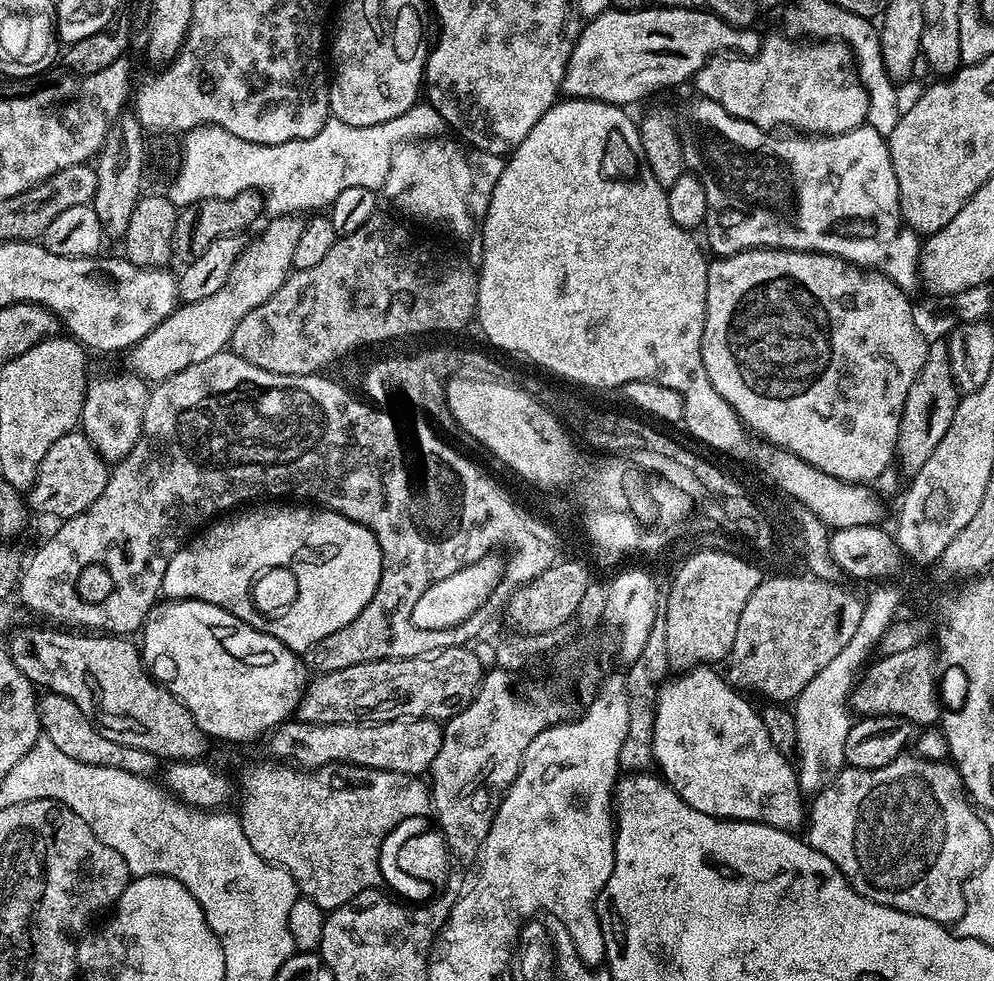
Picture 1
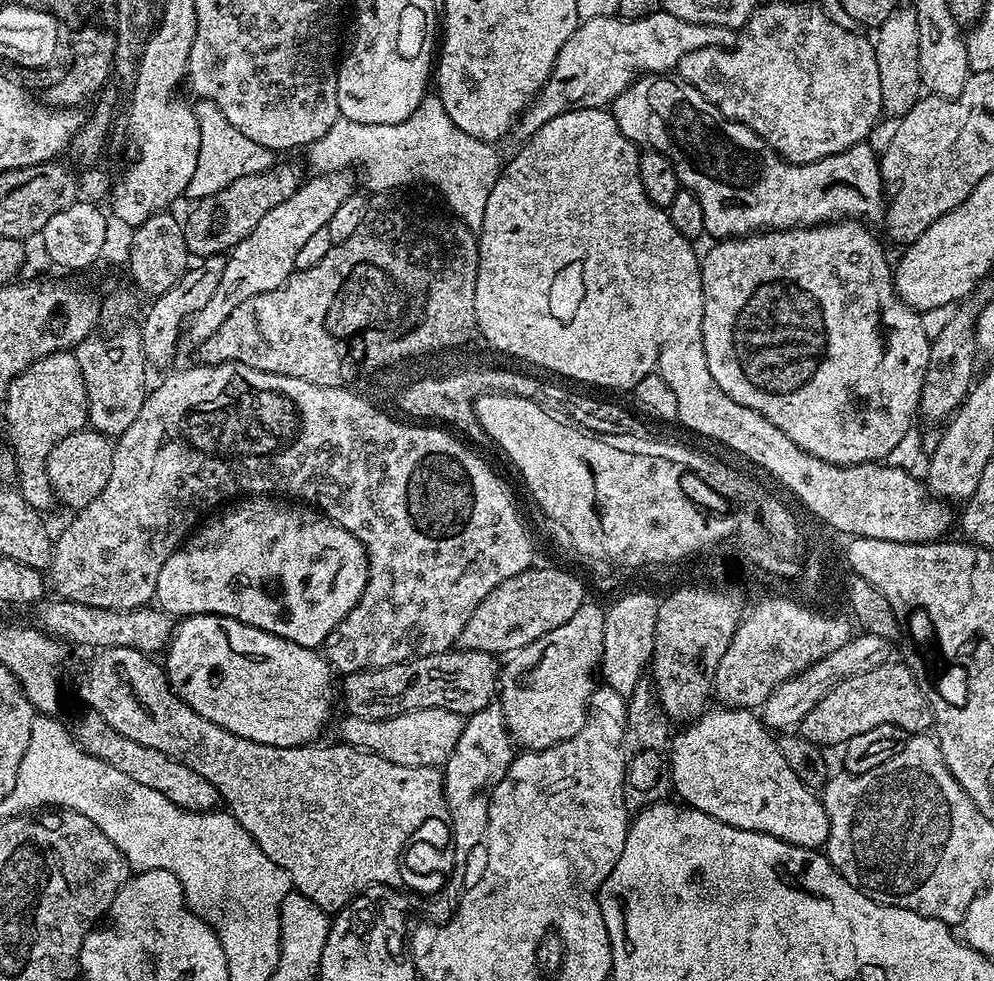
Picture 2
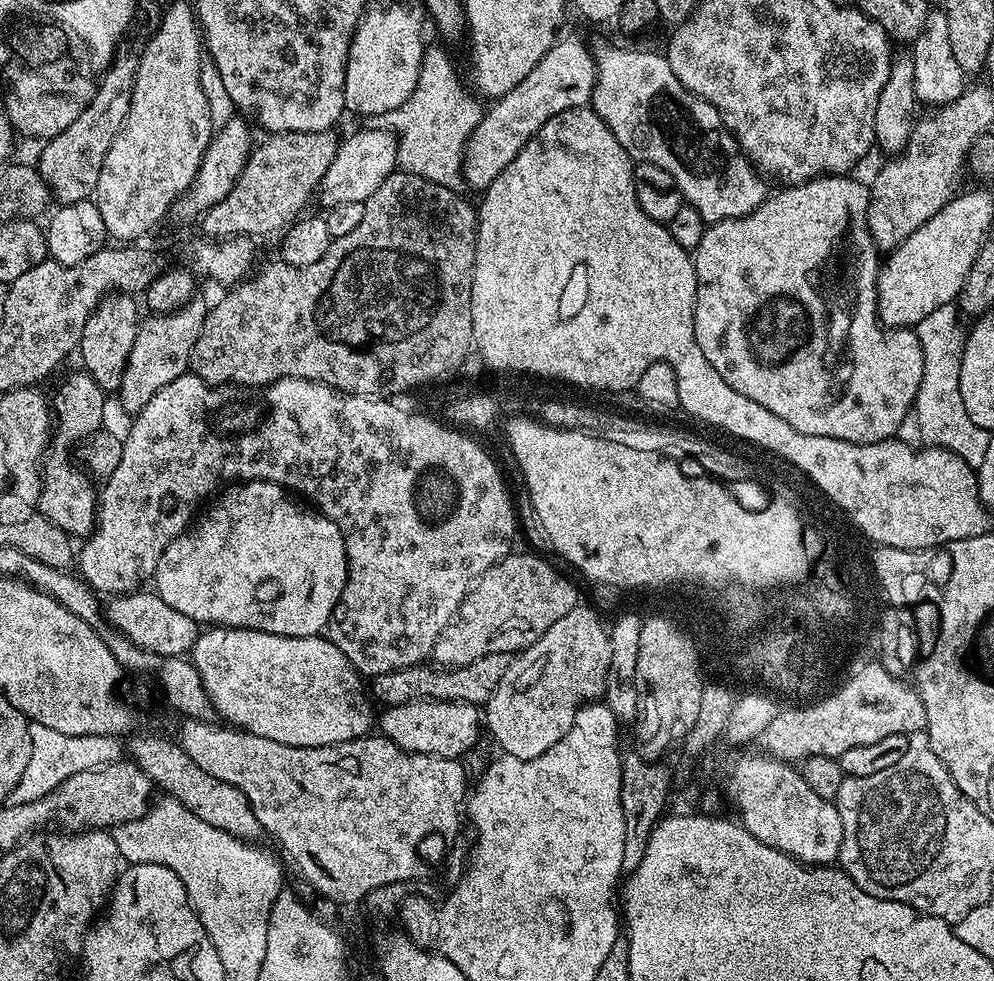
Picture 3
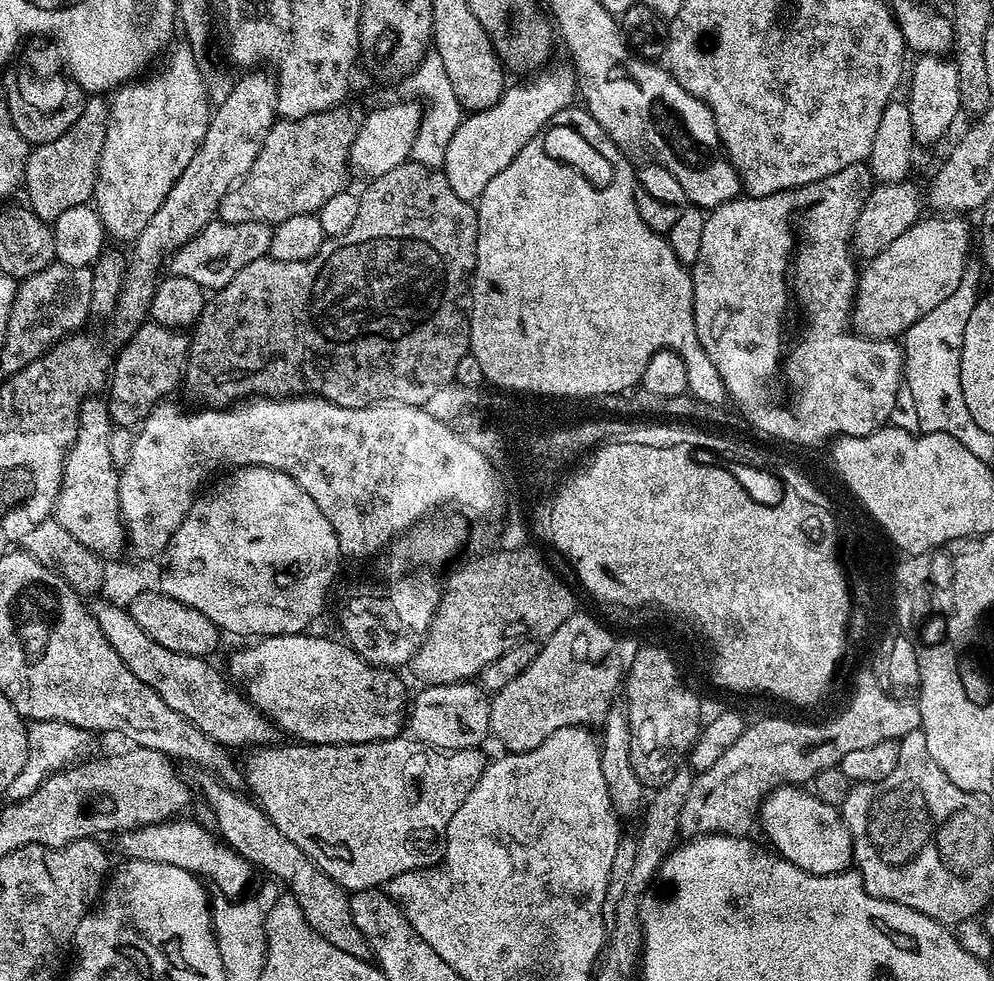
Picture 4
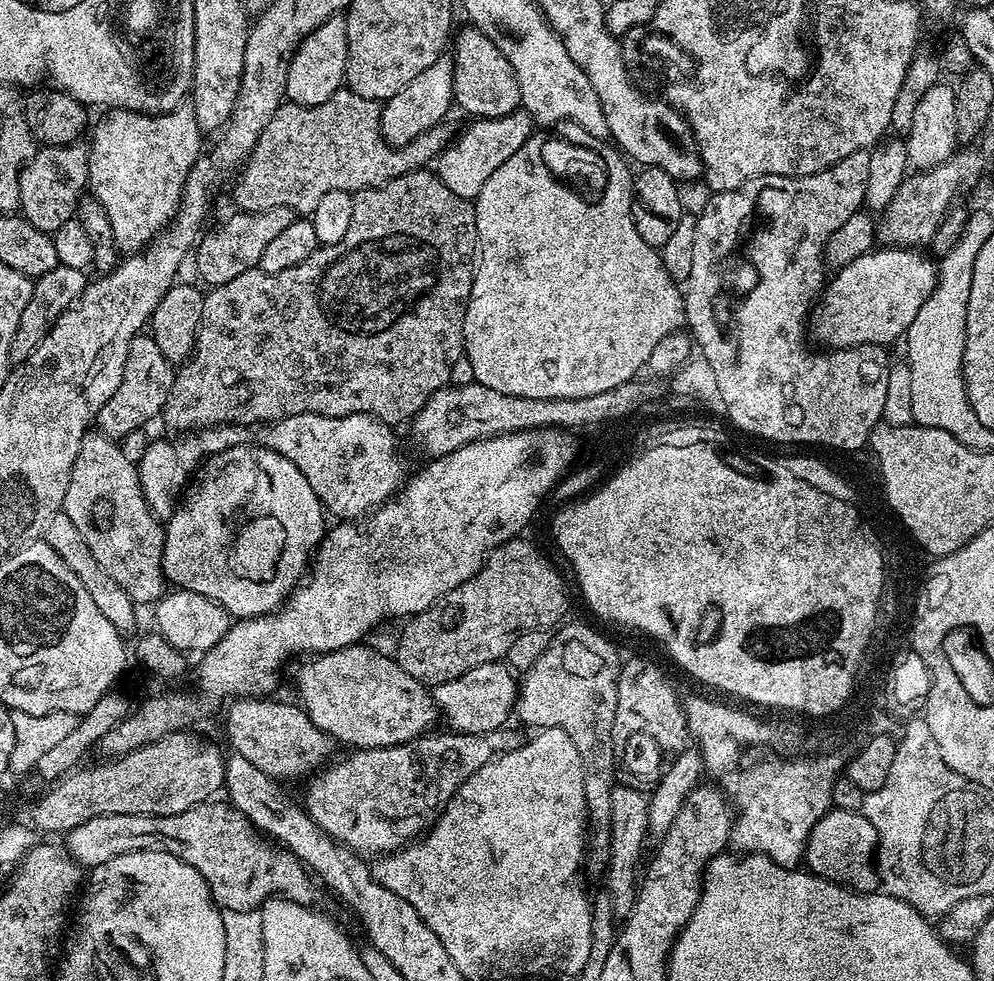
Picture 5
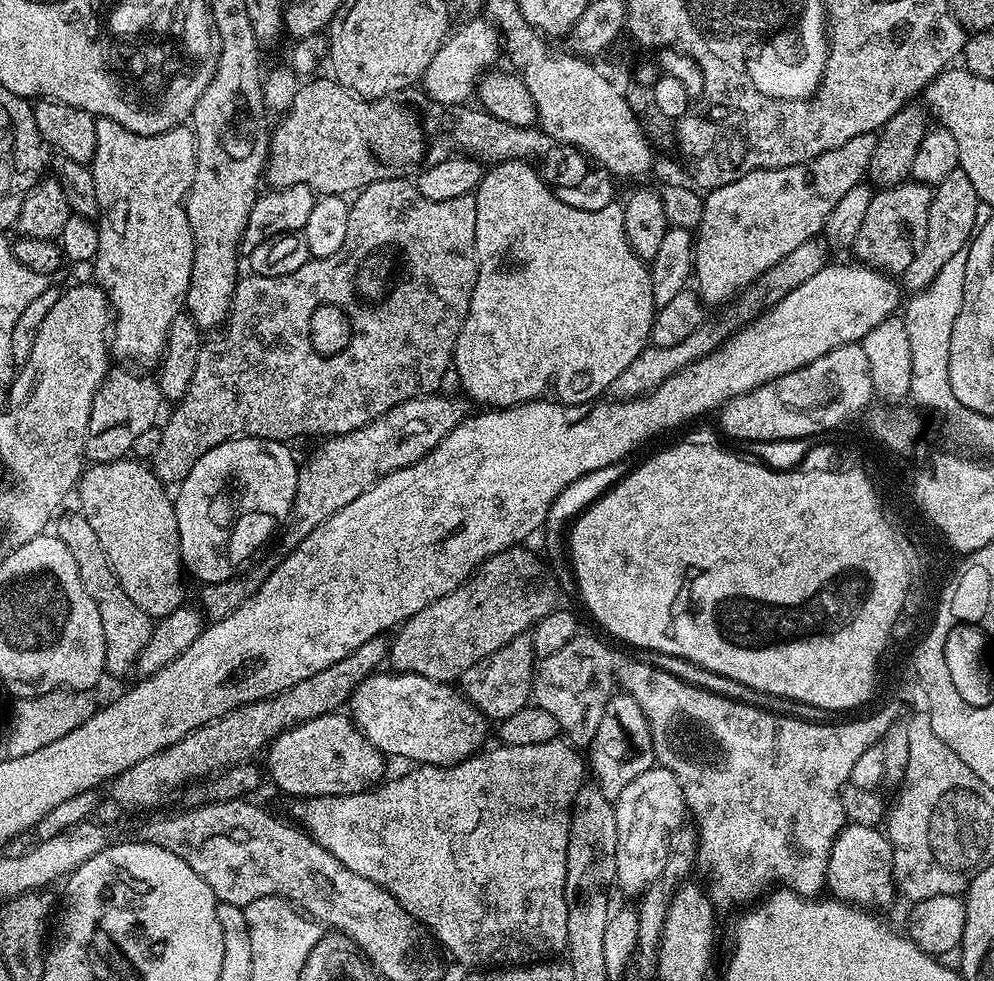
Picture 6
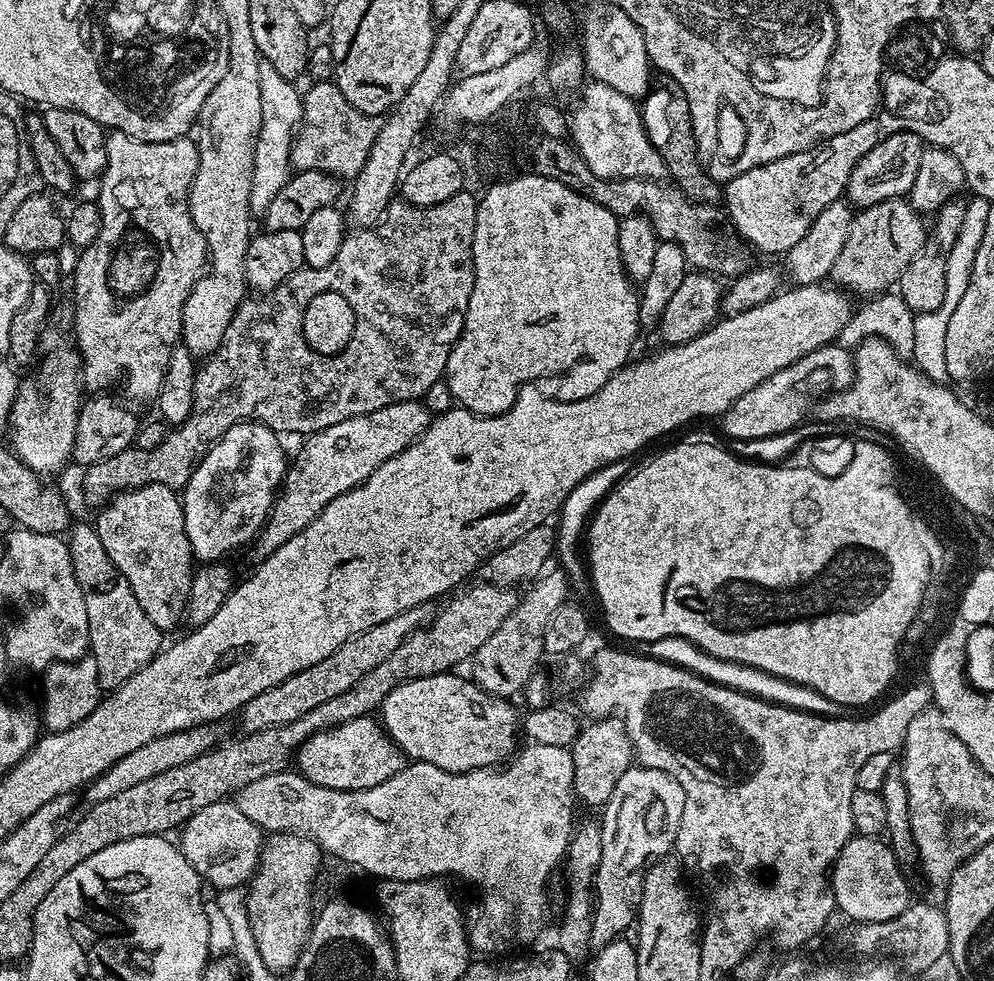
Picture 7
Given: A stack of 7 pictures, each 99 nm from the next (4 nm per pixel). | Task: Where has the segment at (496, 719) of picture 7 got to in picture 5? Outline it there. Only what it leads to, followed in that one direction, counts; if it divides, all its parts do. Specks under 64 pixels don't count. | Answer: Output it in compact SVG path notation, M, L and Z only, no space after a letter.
M367 643L351 644L342 650L334 650L317 655L315 658L308 658L304 665L296 672L296 692L298 703L303 708L304 713L311 718L314 726L318 726L325 734L332 737L333 741L344 744L352 744L353 749L357 748L381 748L382 746L394 746L395 744L405 744L411 740L415 740L417 736L423 736L429 731L428 728L435 720L438 720L438 709L434 701L432 701L432 693L425 685L420 684L410 674L406 674L406 670L402 670L397 666L395 659L391 655L383 656L380 652L375 652L372 648L367 648Z

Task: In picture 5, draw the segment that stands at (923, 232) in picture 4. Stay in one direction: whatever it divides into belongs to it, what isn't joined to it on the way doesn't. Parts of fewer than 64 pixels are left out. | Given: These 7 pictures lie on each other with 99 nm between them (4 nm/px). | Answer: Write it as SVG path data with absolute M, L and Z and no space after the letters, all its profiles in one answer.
M877 247L875 250L854 258L846 266L835 269L836 276L827 281L822 295L810 316L810 332L816 335L817 345L827 346L832 350L857 348L859 344L879 344L889 346L896 339L903 337L908 331L910 322L914 322L914 314L922 310L922 302L930 298L936 288L938 264L931 255L923 256L923 251L914 248Z

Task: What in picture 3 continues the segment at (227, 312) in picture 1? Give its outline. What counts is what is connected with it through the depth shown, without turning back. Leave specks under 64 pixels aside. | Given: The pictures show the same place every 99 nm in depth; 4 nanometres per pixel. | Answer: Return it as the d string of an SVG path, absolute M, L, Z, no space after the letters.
M368 128L365 132L356 132L347 141L341 143L334 154L334 162L330 162L330 170L318 189L318 200L324 203L325 209L338 206L342 202L364 202L382 186L382 182L390 173L397 171L396 145L397 137L380 128Z

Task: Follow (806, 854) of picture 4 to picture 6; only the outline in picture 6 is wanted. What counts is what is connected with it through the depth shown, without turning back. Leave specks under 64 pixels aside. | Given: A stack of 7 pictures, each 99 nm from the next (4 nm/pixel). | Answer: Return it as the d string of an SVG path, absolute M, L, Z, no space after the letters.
M845 823L844 829L832 843L826 888L835 899L869 910L880 910L876 908L884 908L892 899L897 899L898 889L892 869L892 844L887 835L880 828Z

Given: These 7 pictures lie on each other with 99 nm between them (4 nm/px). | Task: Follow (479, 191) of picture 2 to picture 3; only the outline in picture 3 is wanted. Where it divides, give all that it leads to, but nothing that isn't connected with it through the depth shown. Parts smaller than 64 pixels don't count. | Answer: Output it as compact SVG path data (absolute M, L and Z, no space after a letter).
M425 47L424 65L420 67L420 81L408 99L406 113L408 117L398 131L396 145L396 163L401 169L410 174L418 174L435 184L445 184L448 188L456 188L462 180L462 165L464 162L464 148L472 136L473 130L478 126L482 115L482 107L471 100L464 93L464 88L459 84L460 76L452 65L452 60L440 48Z

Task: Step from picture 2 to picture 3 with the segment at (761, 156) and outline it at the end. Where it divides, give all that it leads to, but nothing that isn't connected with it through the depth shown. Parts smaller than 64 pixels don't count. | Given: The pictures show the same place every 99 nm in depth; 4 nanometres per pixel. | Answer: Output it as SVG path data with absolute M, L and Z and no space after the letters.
M612 44L595 45L594 55L596 58L596 89L592 92L590 101L592 111L598 114L598 118L602 118L602 122L606 122L606 126L614 134L614 138L618 138L622 150L626 150L629 160L642 164L662 166L662 170L666 170L666 174L670 174L676 179L678 190L682 190L687 203L699 210L705 225L716 224L720 220L729 220L730 218L738 218L739 216L750 214L762 201L768 199L770 188L763 184L765 181L762 179L761 173L756 165L745 156L744 151L740 149L740 143L732 137L731 132L725 129L718 110L714 110L714 106L710 106L710 102L698 98L693 92L686 90L686 86L682 86L682 82L678 82L674 70L670 70L670 62L667 55L660 54L660 56L655 56L652 52L631 52L628 48L615 48Z

